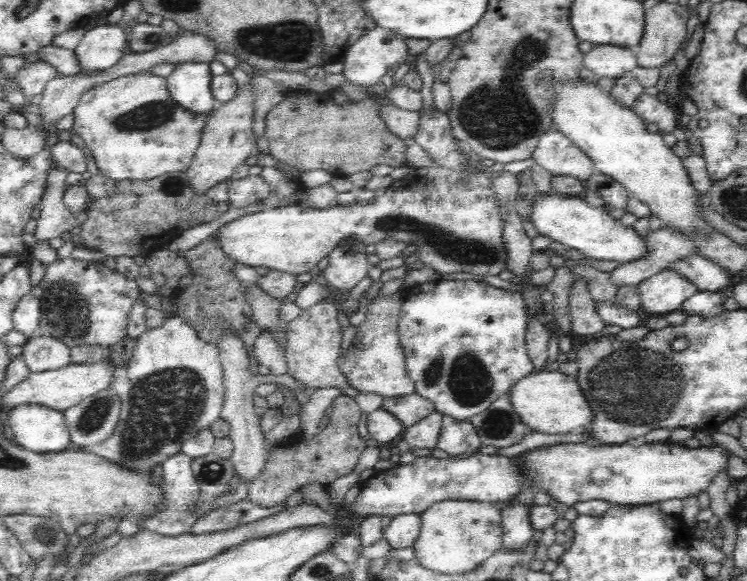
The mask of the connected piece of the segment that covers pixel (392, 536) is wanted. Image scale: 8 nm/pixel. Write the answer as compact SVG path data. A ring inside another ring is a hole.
M399 514L393 517L385 530L385 537L392 549L413 548L421 531L421 515Z

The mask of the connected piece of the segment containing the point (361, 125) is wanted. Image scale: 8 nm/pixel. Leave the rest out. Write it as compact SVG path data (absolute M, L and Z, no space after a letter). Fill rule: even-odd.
M294 92L294 96L284 97L274 108L268 110L265 116L265 128L264 128L264 137L268 141L270 152L276 160L280 160L280 162L286 162L286 164L290 164L290 166L295 166L298 168L299 173L302 170L318 170L321 168L322 170L327 170L331 172L333 175L346 175L354 174L354 172L362 172L362 171L369 171L372 166L376 164L387 164L391 167L400 166L400 164L406 164L404 150L406 150L406 145L399 136L392 134L384 125L384 121L380 118L380 113L378 113L378 99L377 96L371 96L370 98L366 98L360 102L353 102L347 107L336 106L336 104L332 103L331 101L322 102L320 98L317 96L318 94L312 92L308 94L308 96L298 96L296 92Z

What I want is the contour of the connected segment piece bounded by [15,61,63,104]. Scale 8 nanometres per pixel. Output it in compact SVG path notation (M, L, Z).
M38 61L37 63L30 63L30 66L26 70L22 70L15 78L15 81L18 82L21 90L24 92L25 100L34 104L40 104L46 84L50 80L62 76L63 74L56 71L52 65Z

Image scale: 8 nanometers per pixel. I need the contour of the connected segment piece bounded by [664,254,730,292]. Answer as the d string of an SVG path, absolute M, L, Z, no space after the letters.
M686 254L667 267L664 272L676 272L688 278L699 292L720 292L729 284L730 276L716 263L700 258L698 254Z

